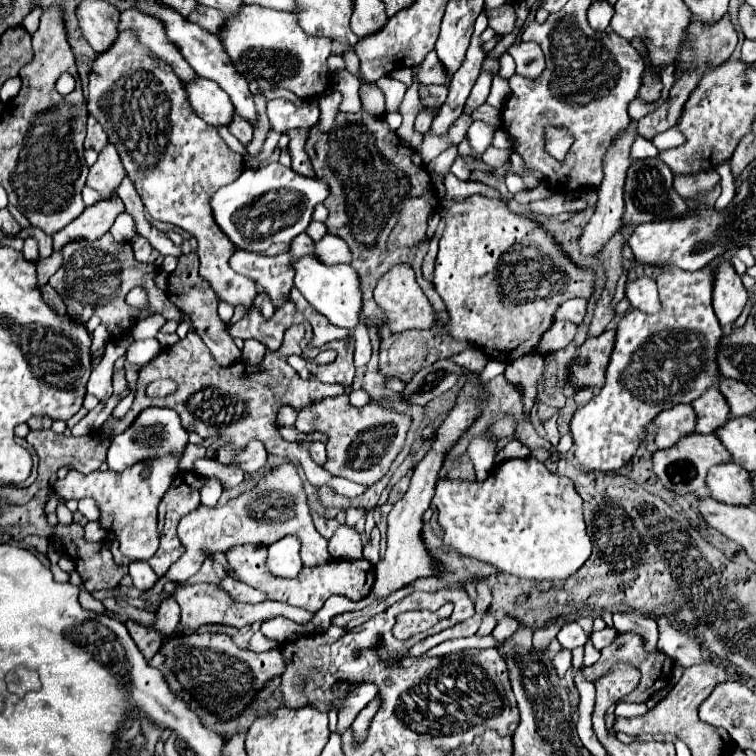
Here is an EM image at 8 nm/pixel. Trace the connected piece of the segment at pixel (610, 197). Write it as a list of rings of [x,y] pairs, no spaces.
[[[635,123],[627,125],[627,129],[623,129],[613,139],[613,143],[609,145],[609,149],[607,149],[607,153],[603,157],[603,173],[605,173],[605,177],[603,177],[599,189],[597,189],[597,195],[599,195],[599,199],[597,199],[597,211],[593,213],[593,217],[591,217],[589,225],[585,227],[585,231],[581,235],[581,241],[579,241],[579,247],[581,247],[583,255],[597,255],[605,247],[605,243],[613,237],[613,233],[621,227],[621,217],[623,217],[623,187],[625,187],[627,169],[631,165],[629,151],[631,151],[631,145],[633,145],[633,141],[637,137],[635,129],[637,129]]]

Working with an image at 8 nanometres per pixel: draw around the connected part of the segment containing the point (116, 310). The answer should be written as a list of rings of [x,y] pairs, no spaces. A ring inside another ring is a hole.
[[[111,233],[103,235],[101,239],[89,243],[89,241],[73,241],[67,243],[63,247],[63,265],[61,269],[49,279],[49,285],[57,289],[57,293],[61,295],[61,299],[65,299],[67,305],[67,313],[77,321],[89,321],[91,315],[101,317],[101,323],[107,325],[111,337],[121,337],[129,331],[129,327],[133,325],[133,321],[137,319],[139,313],[147,315],[147,311],[151,313],[161,313],[165,319],[177,319],[181,321],[181,313],[179,309],[167,299],[167,295],[163,291],[159,291],[155,287],[155,275],[157,269],[153,265],[147,263],[139,263],[137,259],[133,259],[133,249],[131,243],[117,243]],[[101,265],[117,265],[115,273],[105,273],[103,269],[99,269]],[[133,287],[143,287],[147,291],[147,299],[149,305],[147,309],[133,309],[127,305],[125,297]]]

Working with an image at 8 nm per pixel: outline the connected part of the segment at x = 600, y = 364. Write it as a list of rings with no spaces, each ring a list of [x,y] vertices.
[[[603,331],[597,337],[589,337],[577,349],[577,355],[567,365],[567,383],[573,391],[579,391],[579,387],[603,387],[605,367],[613,349],[613,335],[615,331]]]

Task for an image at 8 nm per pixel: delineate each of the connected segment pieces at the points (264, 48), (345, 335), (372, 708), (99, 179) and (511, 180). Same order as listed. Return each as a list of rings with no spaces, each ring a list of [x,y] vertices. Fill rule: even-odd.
[[[245,5],[239,15],[227,21],[219,39],[223,41],[237,71],[241,71],[249,81],[257,81],[261,89],[289,89],[299,99],[319,99],[333,85],[327,67],[331,39],[307,35],[293,13]]]
[[[297,287],[291,289],[291,299],[297,303],[297,309],[301,309],[301,313],[305,315],[305,319],[311,323],[313,327],[313,346],[321,347],[333,339],[349,339],[351,333],[341,329],[341,327],[333,327],[325,315],[321,315],[315,307],[311,307],[311,303],[307,299],[303,299],[303,295],[297,291]]]
[[[375,697],[363,711],[359,711],[359,715],[357,715],[355,721],[353,721],[353,735],[355,735],[357,739],[363,739],[363,737],[367,735],[369,723],[371,723],[373,715],[377,713],[377,709],[379,709],[379,697]]]
[[[107,143],[107,147],[99,153],[97,163],[89,169],[87,185],[97,189],[103,197],[109,197],[109,193],[117,189],[117,185],[123,181],[125,175],[127,173],[123,169],[117,149],[111,143]]]
[[[513,173],[505,177],[505,185],[507,185],[507,189],[509,189],[511,195],[515,195],[519,191],[529,191],[529,187],[523,183],[523,179],[519,175],[513,175]]]

